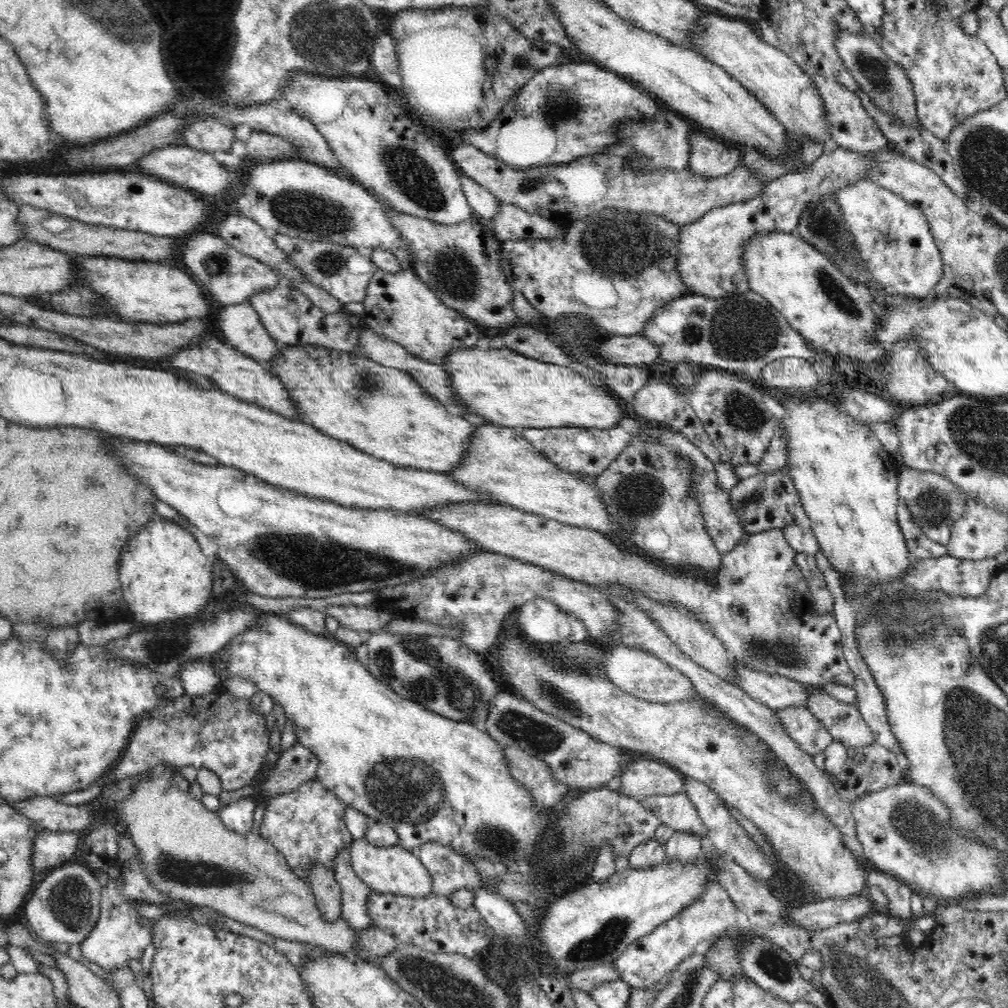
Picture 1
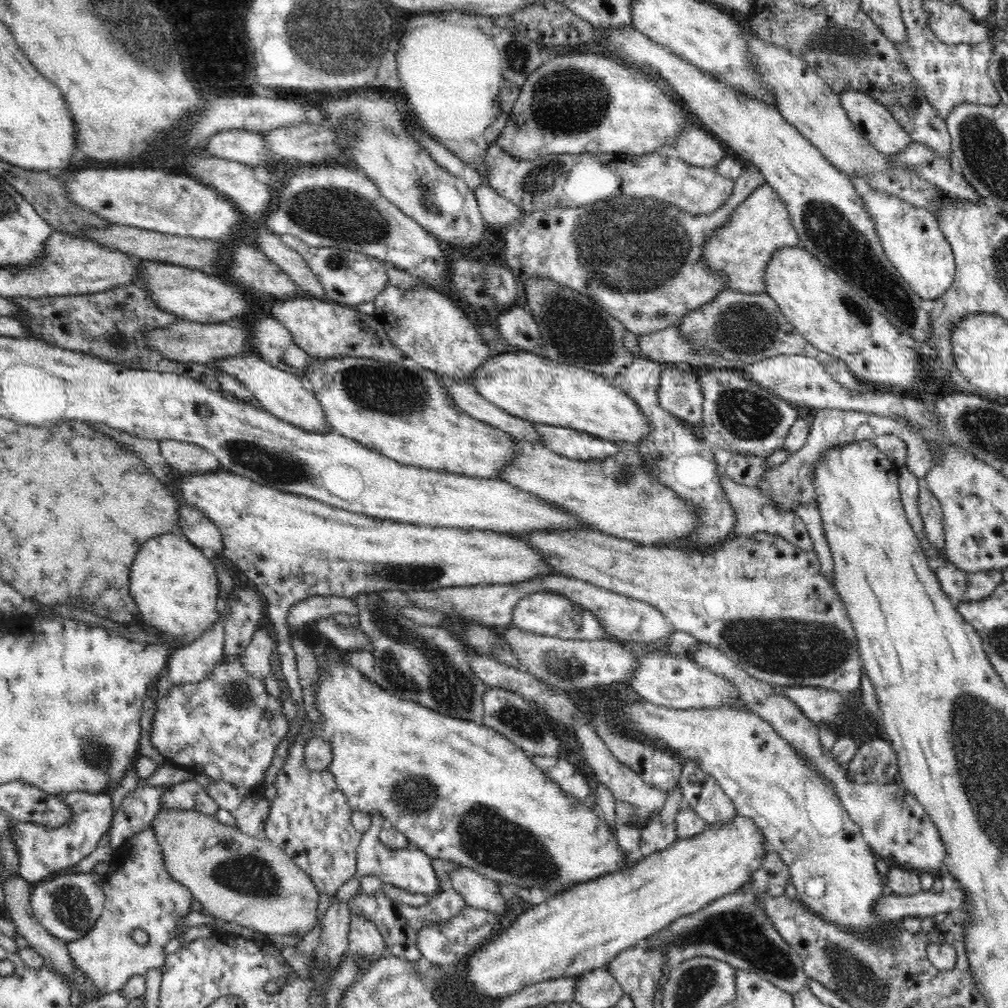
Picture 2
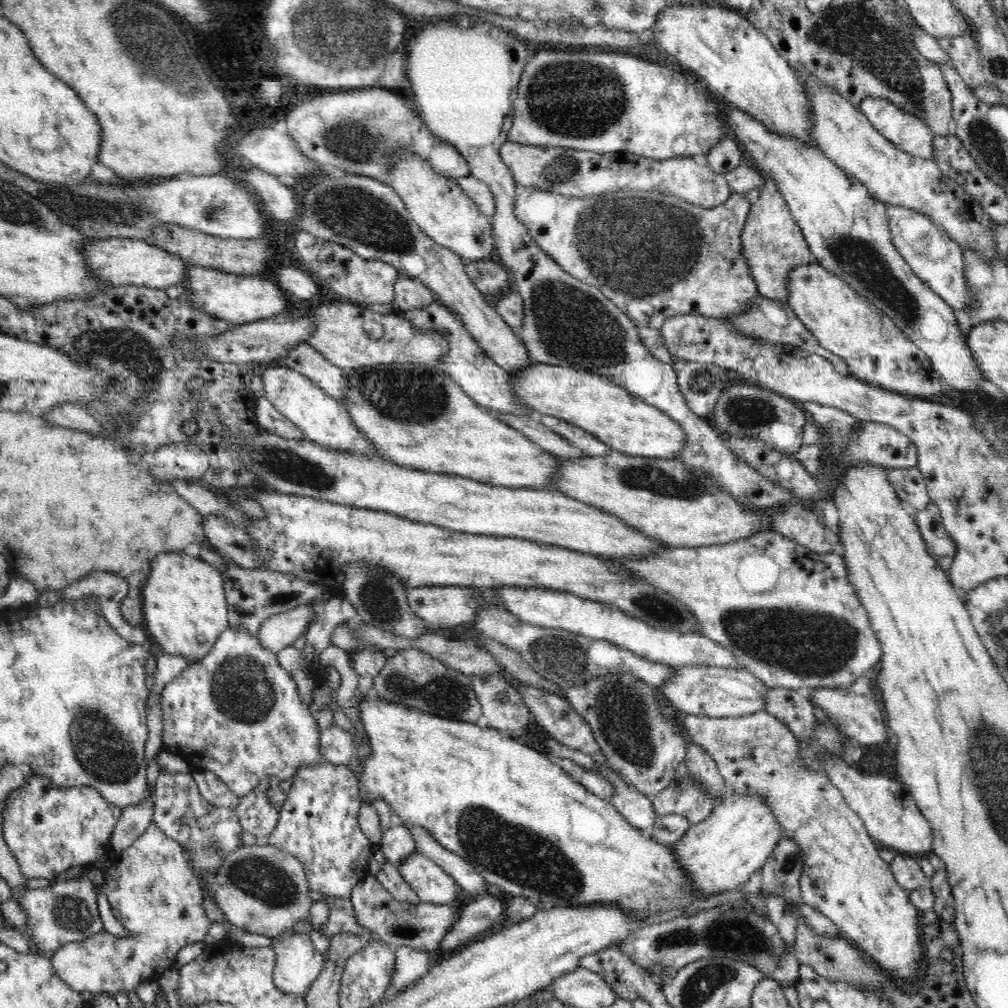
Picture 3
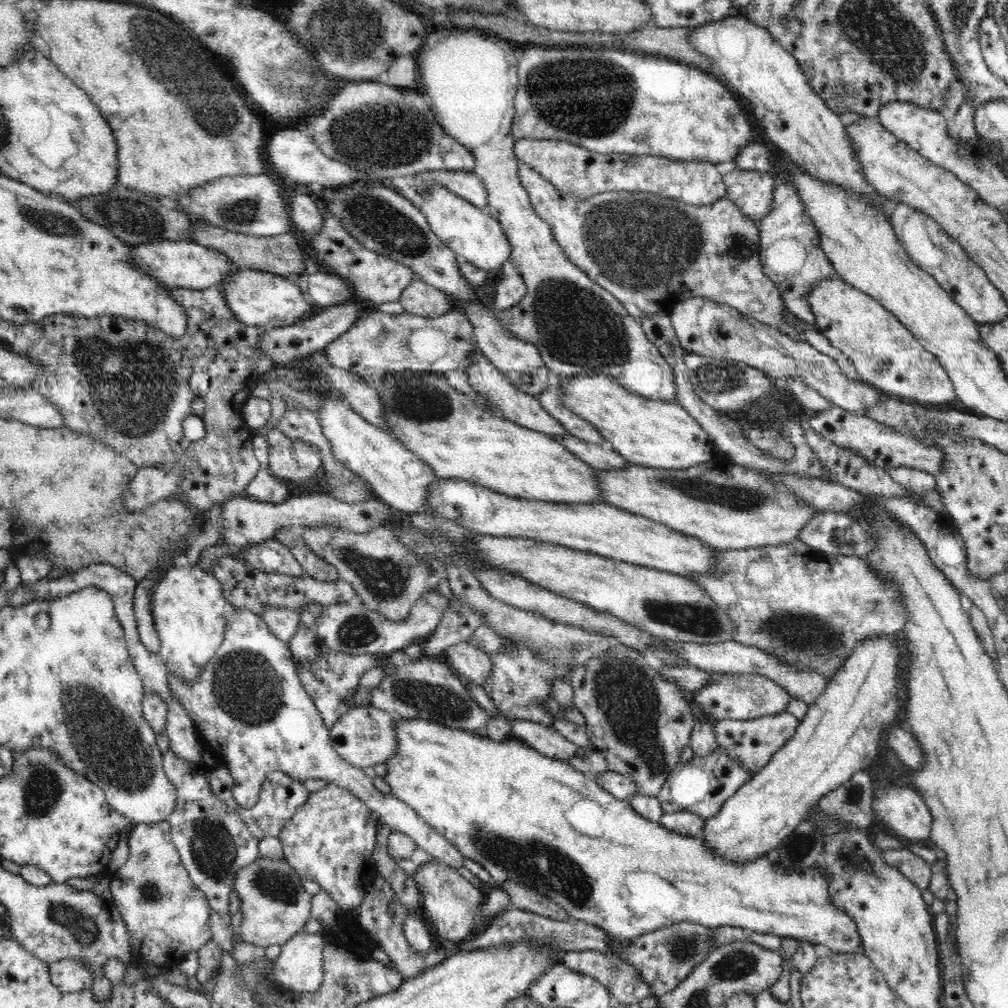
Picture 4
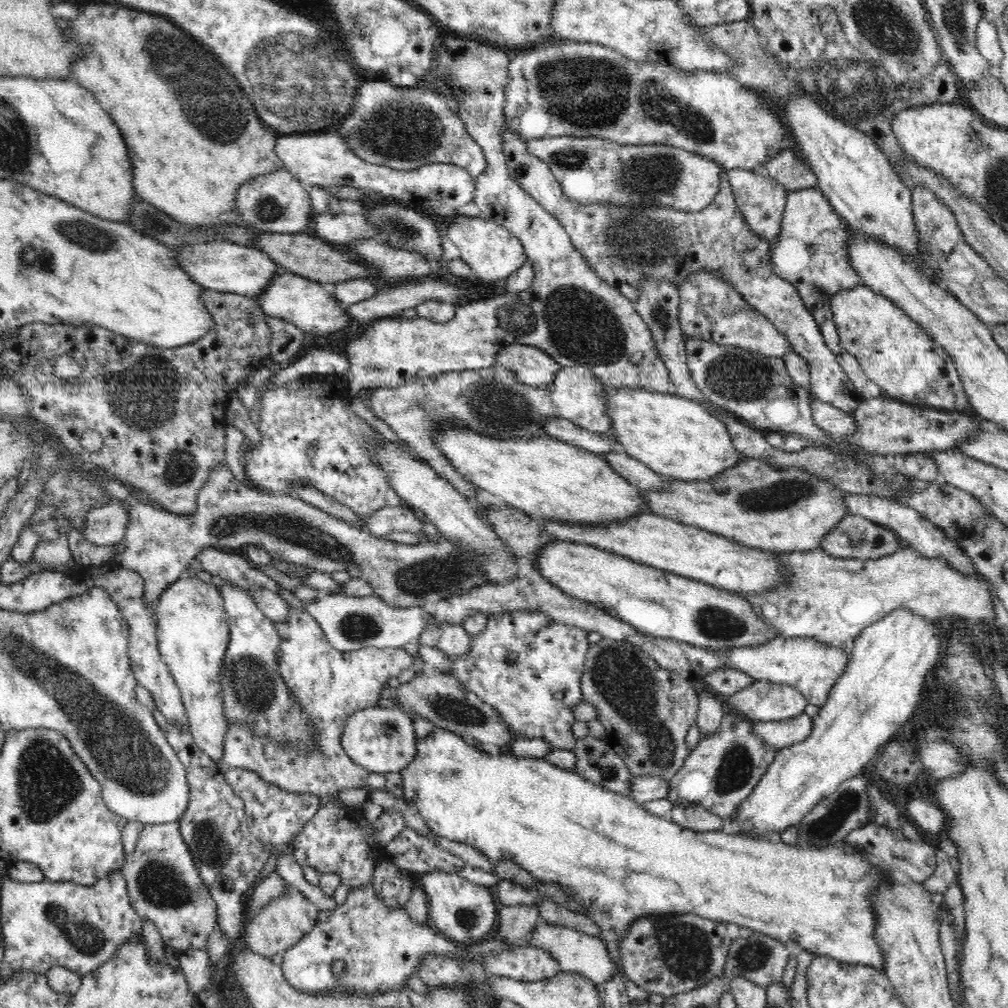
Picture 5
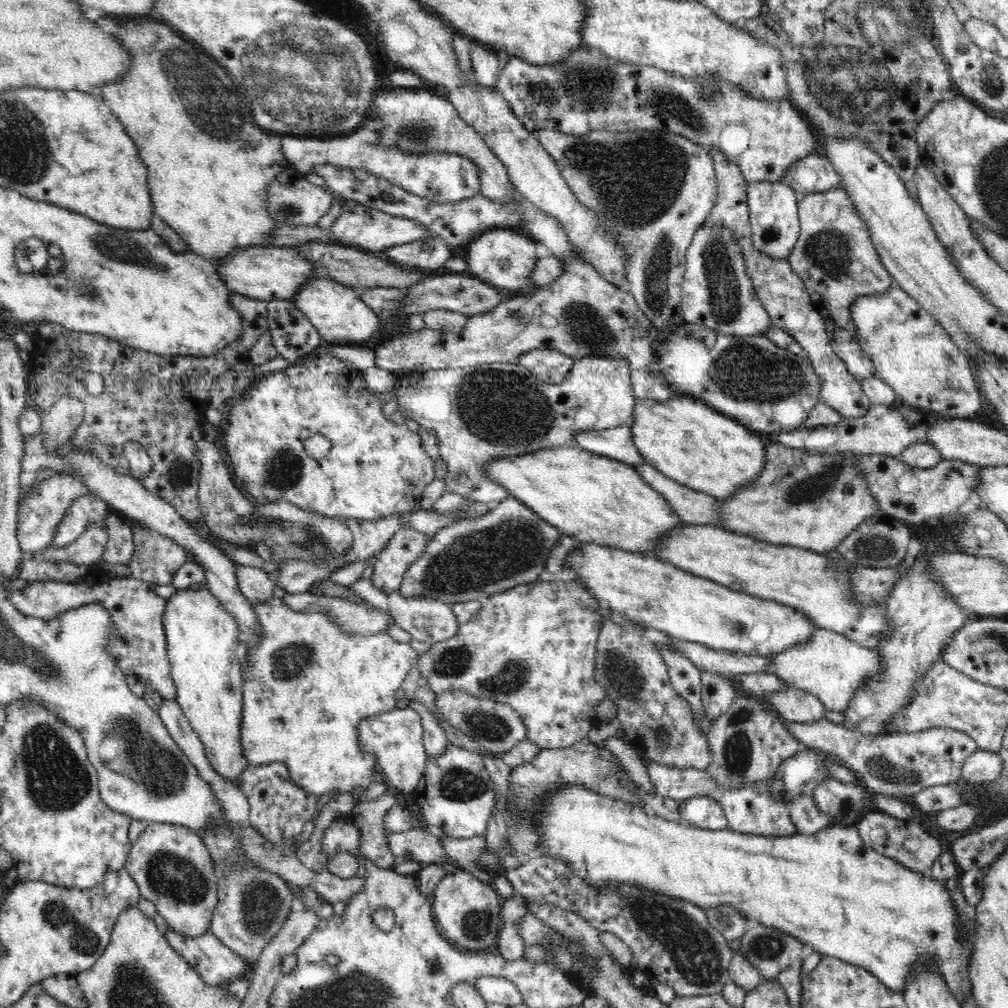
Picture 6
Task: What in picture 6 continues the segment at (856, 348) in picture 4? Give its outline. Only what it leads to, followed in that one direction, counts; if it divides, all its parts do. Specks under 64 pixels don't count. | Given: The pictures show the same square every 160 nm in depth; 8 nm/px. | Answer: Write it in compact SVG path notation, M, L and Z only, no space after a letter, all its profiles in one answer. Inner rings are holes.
M896 285L878 294L859 296L852 304L852 322L856 329L857 343L872 361L877 376L894 390L899 401L908 406L948 414L951 418L977 418L983 404L968 358L936 318L905 290Z

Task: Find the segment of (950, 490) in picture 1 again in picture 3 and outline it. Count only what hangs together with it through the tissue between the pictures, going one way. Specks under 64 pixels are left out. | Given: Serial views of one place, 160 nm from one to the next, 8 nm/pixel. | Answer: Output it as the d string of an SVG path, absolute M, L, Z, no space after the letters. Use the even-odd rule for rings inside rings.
M930 501L924 510L918 510L914 515L928 552L940 567L945 571L950 570L956 554L956 543L947 535L940 509Z

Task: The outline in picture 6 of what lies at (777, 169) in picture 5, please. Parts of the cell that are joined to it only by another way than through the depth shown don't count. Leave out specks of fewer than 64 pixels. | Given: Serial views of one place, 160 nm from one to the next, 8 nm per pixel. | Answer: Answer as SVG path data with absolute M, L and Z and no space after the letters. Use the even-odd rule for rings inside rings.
M816 152L793 162L792 166L784 171L782 183L793 189L796 199L800 202L810 193L840 188L842 179L834 169L832 161L822 152Z

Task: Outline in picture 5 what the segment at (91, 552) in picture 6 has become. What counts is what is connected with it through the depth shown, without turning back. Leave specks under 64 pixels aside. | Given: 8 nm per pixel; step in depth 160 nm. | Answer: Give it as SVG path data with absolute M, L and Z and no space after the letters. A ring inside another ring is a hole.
M114 499L98 508L86 512L86 528L82 536L90 543L100 546L118 544L125 537L128 524L128 505Z

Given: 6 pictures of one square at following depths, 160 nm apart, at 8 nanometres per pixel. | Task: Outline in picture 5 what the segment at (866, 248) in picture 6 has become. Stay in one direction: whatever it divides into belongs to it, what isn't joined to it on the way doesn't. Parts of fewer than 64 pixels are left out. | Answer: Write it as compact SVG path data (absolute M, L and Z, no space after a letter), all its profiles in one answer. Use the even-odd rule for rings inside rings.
M813 188L788 193L781 226L780 238L772 242L770 248L774 274L790 282L800 293L802 303L818 323L827 347L834 354L843 353L845 350L840 344L840 337L832 320L830 297L840 292L840 289L846 290L862 285L861 276L851 268L850 257L847 255L848 242L853 232L846 221L832 209L830 201L822 195L822 192ZM798 240L804 242L810 260L804 270L794 272L796 256L798 256L794 248L798 248Z

